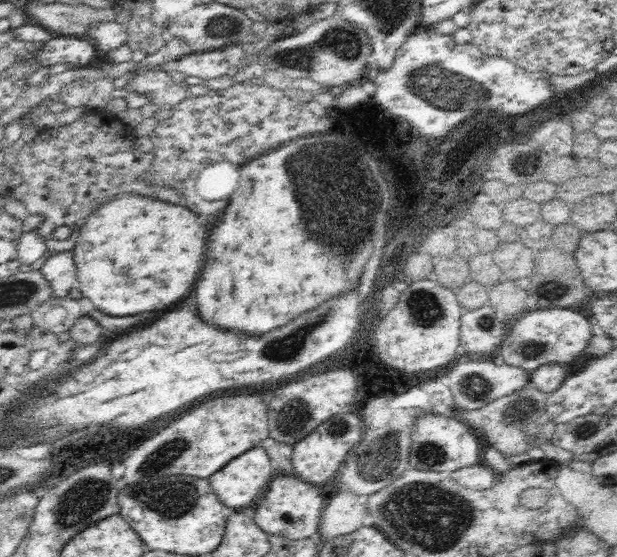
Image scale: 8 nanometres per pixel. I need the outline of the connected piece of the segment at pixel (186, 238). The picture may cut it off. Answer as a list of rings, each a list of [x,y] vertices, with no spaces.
[[[128,192],[110,198],[103,204],[103,208],[96,210],[95,216],[87,218],[86,224],[79,230],[78,243],[73,249],[82,294],[110,316],[134,316],[148,312],[150,306],[154,312],[186,296],[204,266],[208,236],[204,226],[198,222],[198,216],[188,208],[154,198],[126,194]]]

